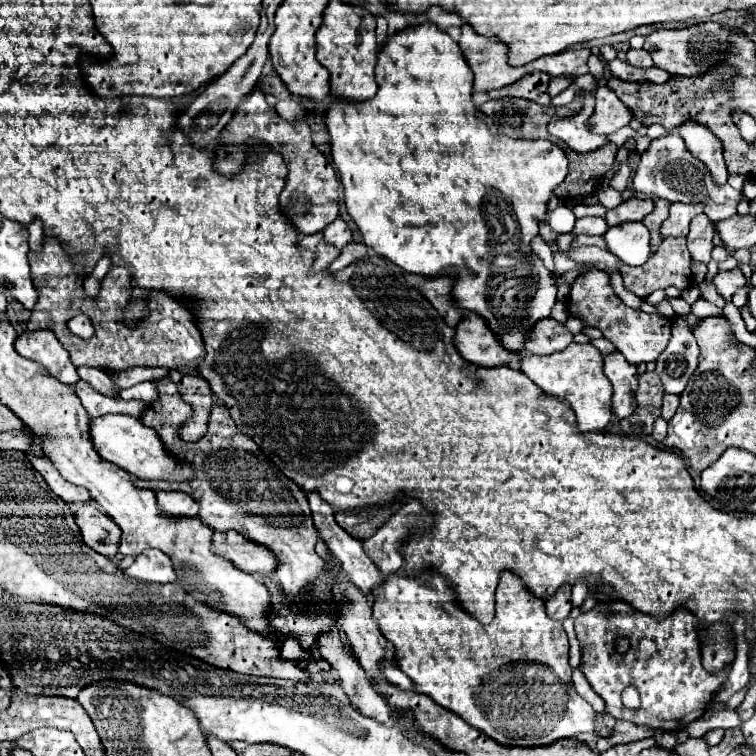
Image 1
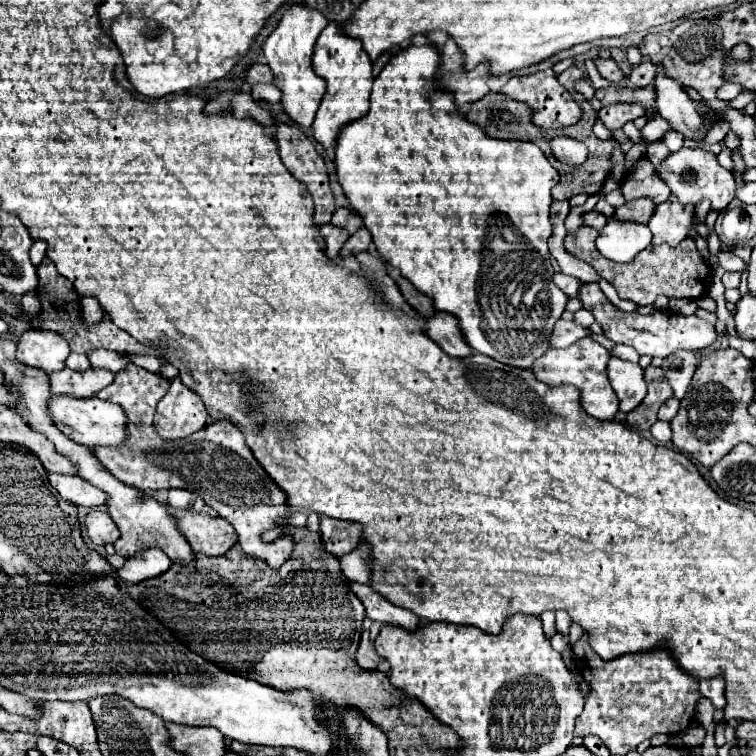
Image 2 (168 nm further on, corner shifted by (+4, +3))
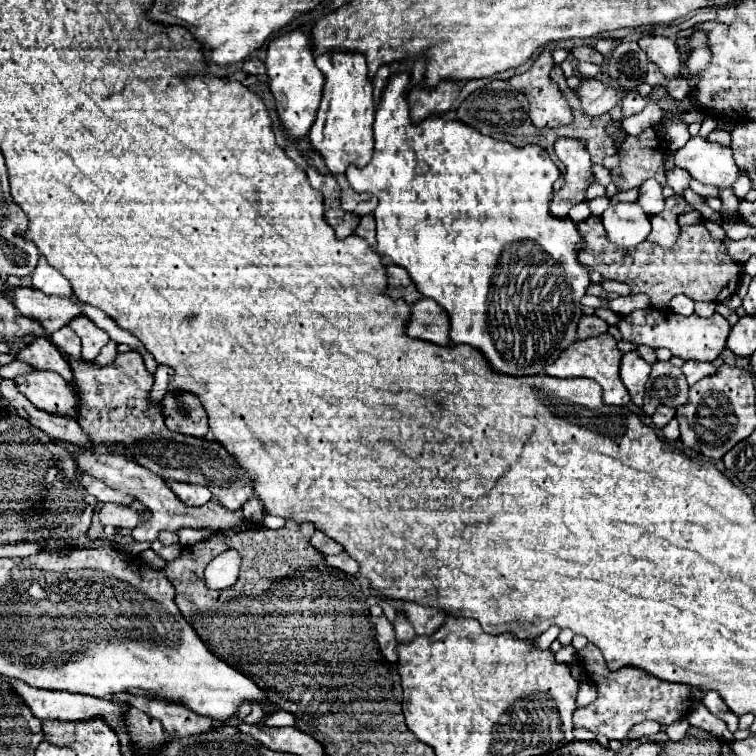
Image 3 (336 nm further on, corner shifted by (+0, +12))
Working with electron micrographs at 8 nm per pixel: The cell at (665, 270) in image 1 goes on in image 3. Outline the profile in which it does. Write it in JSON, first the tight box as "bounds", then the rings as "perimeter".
{"bounds":[578,224,744,308],"perimeter":[[[706,224],[682,226],[672,248],[662,248],[648,240],[640,244],[640,248],[616,248],[614,244],[600,244],[598,248],[586,248],[580,252],[578,260],[600,272],[606,280],[628,284],[634,294],[648,294],[654,308],[666,308],[678,294],[684,294],[696,302],[724,302],[736,294],[744,274],[742,264],[728,254],[724,240],[714,240]]]}

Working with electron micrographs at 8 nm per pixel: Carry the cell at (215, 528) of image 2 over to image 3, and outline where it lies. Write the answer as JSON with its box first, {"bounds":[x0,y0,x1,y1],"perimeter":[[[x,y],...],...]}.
{"bounds":[76,452,240,542],"perimeter":[[[76,452],[76,460],[78,460],[78,466],[82,472],[94,476],[94,478],[100,478],[104,480],[110,488],[114,490],[120,490],[120,492],[126,492],[130,496],[134,496],[138,502],[142,502],[144,506],[148,506],[148,510],[152,512],[152,520],[150,522],[140,522],[132,532],[130,532],[130,538],[136,540],[136,542],[154,542],[156,540],[156,534],[160,530],[180,530],[180,528],[214,528],[214,530],[228,530],[232,528],[234,524],[240,522],[240,512],[232,512],[216,502],[208,502],[200,508],[190,508],[186,504],[182,504],[174,494],[172,490],[168,490],[166,482],[156,476],[154,472],[150,472],[148,468],[136,464],[136,462],[130,462],[130,460],[124,460],[122,456],[98,456],[94,452]]]}

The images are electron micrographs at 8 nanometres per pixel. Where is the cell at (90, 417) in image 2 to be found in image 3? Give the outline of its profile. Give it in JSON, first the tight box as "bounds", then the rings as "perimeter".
{"bounds":[14,370,78,414],"perimeter":[[[32,370],[14,378],[18,390],[40,410],[52,414],[76,414],[78,396],[74,384],[48,370]]]}

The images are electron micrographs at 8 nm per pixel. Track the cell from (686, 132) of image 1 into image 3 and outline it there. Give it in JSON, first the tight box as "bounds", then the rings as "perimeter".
{"bounds":[638,36,680,80],"perimeter":[[[644,36],[638,40],[640,48],[648,54],[648,60],[654,62],[668,80],[678,78],[680,70],[680,52],[676,48],[676,42],[666,36]]]}

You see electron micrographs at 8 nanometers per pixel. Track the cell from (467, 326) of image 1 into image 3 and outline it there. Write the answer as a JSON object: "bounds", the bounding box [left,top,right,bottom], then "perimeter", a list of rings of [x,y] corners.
{"bounds":[408,298,448,346],"perimeter":[[[420,298],[410,306],[408,318],[408,336],[418,340],[430,340],[432,344],[448,346],[448,316],[440,310],[440,306],[432,298]]]}

